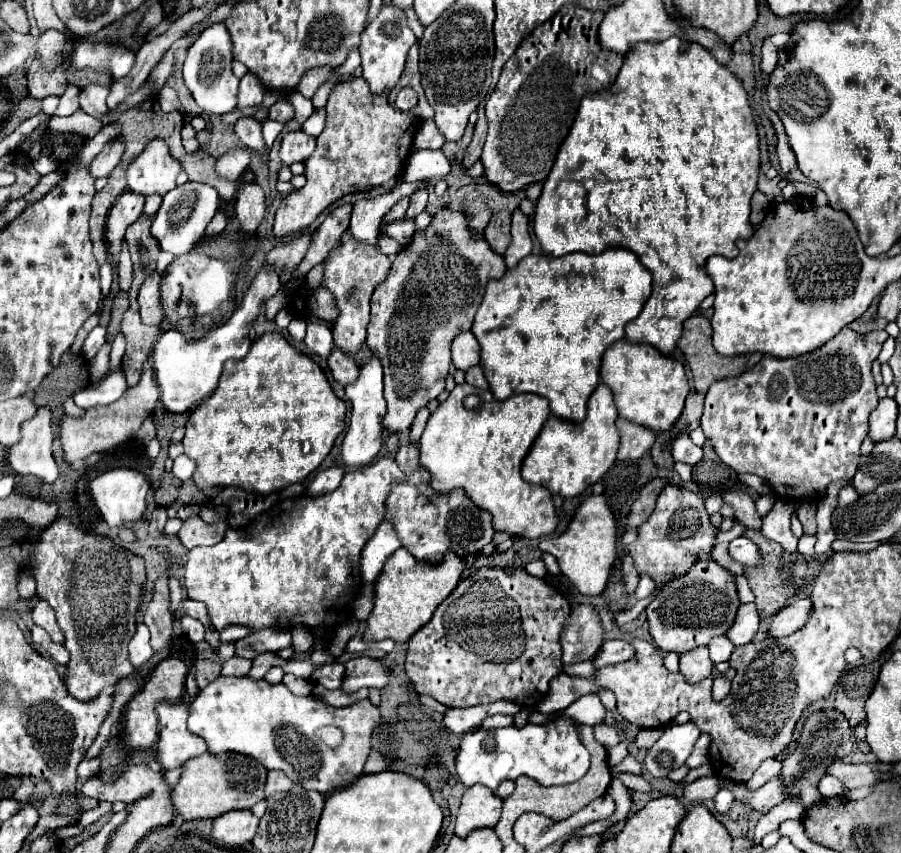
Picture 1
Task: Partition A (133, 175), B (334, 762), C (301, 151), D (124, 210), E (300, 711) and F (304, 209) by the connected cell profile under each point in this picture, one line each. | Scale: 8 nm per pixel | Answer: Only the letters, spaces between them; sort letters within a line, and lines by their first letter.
A
B E
C
D
F

